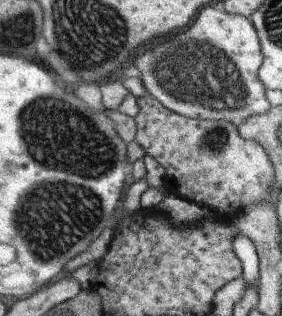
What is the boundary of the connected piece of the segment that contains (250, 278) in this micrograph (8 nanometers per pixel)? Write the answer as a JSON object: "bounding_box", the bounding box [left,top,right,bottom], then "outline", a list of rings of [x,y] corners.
{"bounding_box":[232,225,259,293],"outline":[[[234,225],[236,236],[232,242],[232,250],[234,254],[240,259],[243,273],[242,278],[248,286],[248,293],[256,293],[256,288],[259,282],[259,256],[257,255],[254,242],[248,236],[242,234],[240,228]]]}

